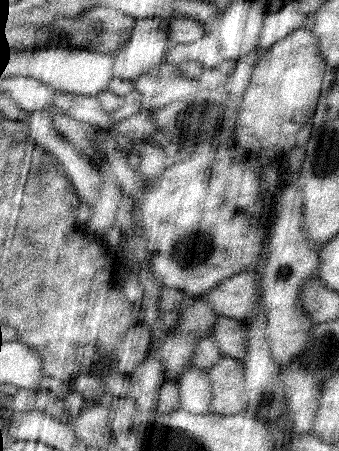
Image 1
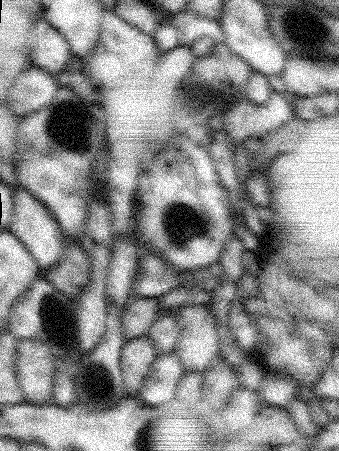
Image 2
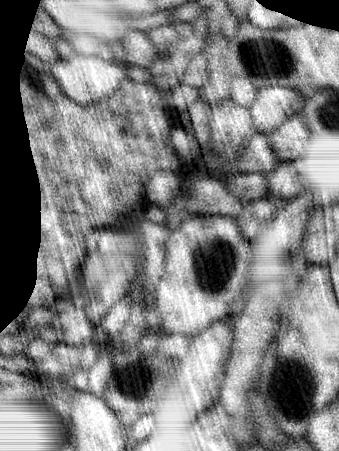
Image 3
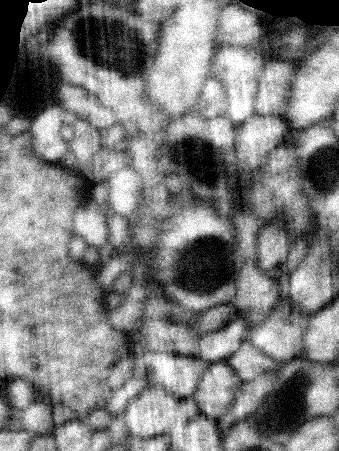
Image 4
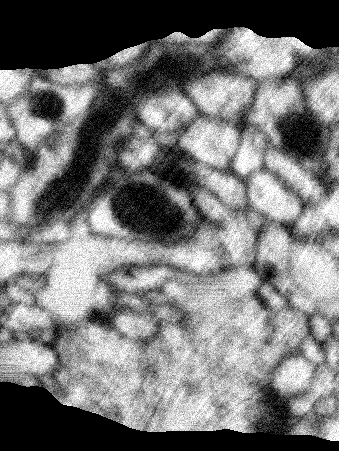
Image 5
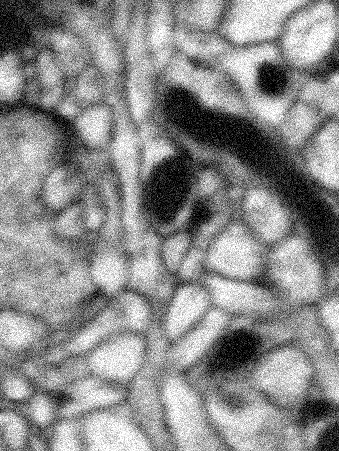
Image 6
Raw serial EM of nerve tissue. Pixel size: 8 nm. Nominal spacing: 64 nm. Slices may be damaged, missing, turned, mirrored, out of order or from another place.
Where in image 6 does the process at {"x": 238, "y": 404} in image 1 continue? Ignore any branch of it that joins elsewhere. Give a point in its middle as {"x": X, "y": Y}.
{"x": 190, "y": 305}

